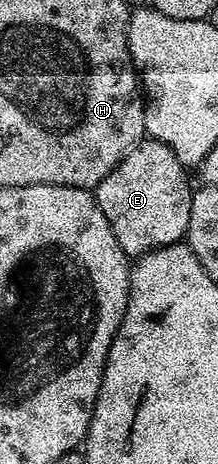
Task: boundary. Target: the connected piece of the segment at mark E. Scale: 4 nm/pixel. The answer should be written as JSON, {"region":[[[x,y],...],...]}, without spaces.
{"region":[[[142,140],[96,186],[95,197],[99,208],[103,208],[103,216],[107,216],[107,224],[111,224],[111,232],[115,232],[115,240],[119,240],[119,248],[123,248],[126,256],[140,256],[150,248],[180,243],[188,235],[194,187],[189,186],[189,178],[185,174],[188,174],[187,167],[171,148],[167,148],[167,144]]]}

